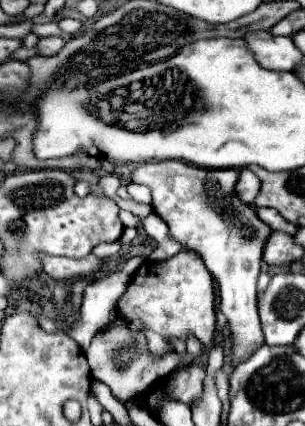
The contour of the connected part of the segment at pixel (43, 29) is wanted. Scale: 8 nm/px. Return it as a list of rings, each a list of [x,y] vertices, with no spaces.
[[[58,23],[34,25],[34,33],[36,33],[36,35],[40,35],[40,37],[50,37],[50,35],[58,35],[58,37],[62,37],[62,39],[70,39],[70,37],[74,37],[74,35],[64,33],[64,31],[58,27]]]

